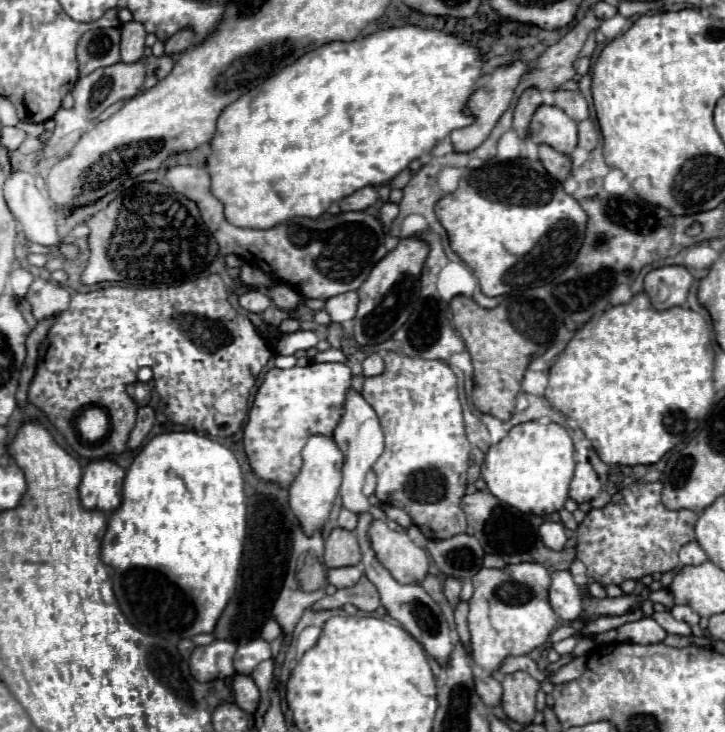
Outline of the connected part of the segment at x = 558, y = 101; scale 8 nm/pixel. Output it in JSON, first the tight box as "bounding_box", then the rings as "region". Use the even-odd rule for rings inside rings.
{"bounding_box":[555,90,589,122],"region":[[[557,90],[555,92],[555,106],[561,108],[565,114],[569,114],[569,118],[573,118],[575,122],[581,122],[581,120],[585,120],[589,116],[587,100],[583,98],[581,92]]]}

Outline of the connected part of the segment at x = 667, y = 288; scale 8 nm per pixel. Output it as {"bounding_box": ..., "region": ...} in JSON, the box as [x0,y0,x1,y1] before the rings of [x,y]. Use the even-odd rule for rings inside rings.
{"bounding_box":[645,266,693,310],"region":[[[683,266],[655,268],[645,276],[645,292],[657,310],[683,306],[691,284],[693,276]]]}

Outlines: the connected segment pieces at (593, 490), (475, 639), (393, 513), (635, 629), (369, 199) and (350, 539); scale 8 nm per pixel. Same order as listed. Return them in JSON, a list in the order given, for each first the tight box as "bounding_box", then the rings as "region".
[{"bounding_box":[569,462,601,504],"region":[[[577,462],[569,496],[581,504],[581,502],[591,502],[599,492],[601,492],[601,482],[599,482],[595,470],[591,468],[591,464]]]},{"bounding_box":[469,562,557,672],"region":[[[521,562],[521,564],[507,564],[503,568],[481,568],[473,578],[473,596],[469,600],[469,632],[471,632],[471,652],[473,662],[479,664],[483,670],[495,672],[507,656],[523,656],[531,650],[543,646],[549,634],[557,626],[557,616],[549,606],[547,590],[551,576],[545,566],[537,562]]]},{"bounding_box":[382,504,412,528],"region":[[[384,504],[382,506],[384,513],[386,514],[387,518],[396,522],[398,525],[402,526],[403,528],[409,528],[412,525],[412,520],[410,516],[405,513],[403,510],[391,506],[389,504]]]},{"bounding_box":[617,618,667,644],"region":[[[641,618],[637,622],[627,622],[617,628],[617,642],[635,642],[635,644],[657,644],[663,642],[667,632],[653,620]]]},{"bounding_box":[339,186,379,212],"region":[[[365,186],[365,188],[353,192],[351,196],[343,198],[343,200],[339,202],[339,206],[341,206],[341,212],[349,212],[349,210],[365,210],[365,208],[373,206],[377,200],[379,200],[377,188],[375,188],[375,186]]]},{"bounding_box":[325,528,361,568],"region":[[[335,528],[325,540],[325,566],[341,568],[341,566],[357,566],[361,562],[361,550],[355,532]]]}]

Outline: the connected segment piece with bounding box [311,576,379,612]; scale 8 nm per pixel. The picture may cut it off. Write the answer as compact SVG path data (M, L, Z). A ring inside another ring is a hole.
M363 576L357 586L345 588L345 590L337 590L331 596L323 596L321 600L317 600L311 610L333 610L333 608L341 608L345 604L353 604L359 610L365 612L373 612L379 606L379 592L377 588Z

